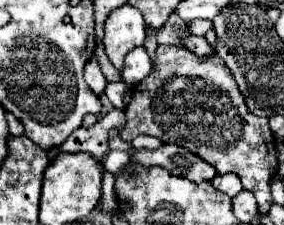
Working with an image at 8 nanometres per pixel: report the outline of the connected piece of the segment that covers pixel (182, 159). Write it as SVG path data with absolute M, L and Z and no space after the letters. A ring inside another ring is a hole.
M161 145L155 151L149 149L131 149L129 151L131 159L139 165L145 167L163 167L173 175L187 177L189 181L201 183L201 181L211 181L217 171L215 167L207 165L199 155L179 147L179 145Z

